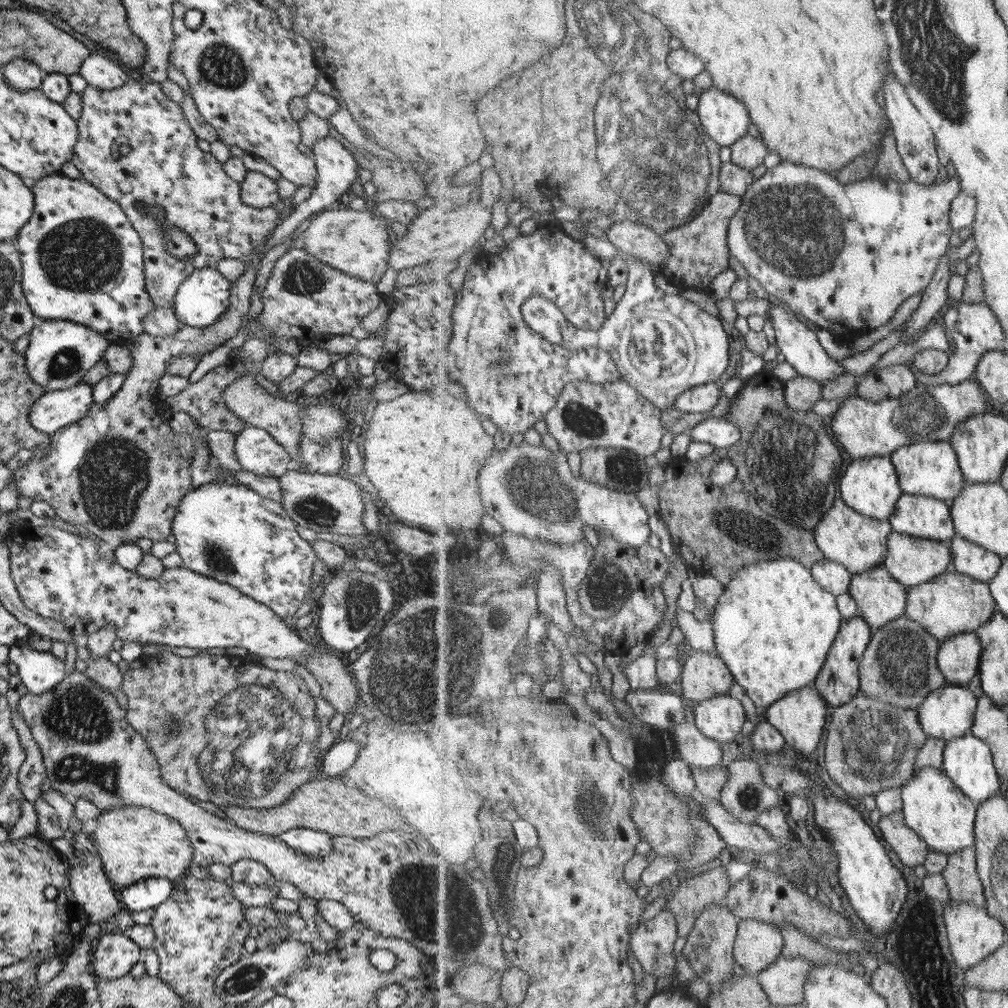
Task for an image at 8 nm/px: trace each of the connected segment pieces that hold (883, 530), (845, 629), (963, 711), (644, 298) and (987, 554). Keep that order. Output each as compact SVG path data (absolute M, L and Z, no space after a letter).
M842 498L824 514L815 530L816 541L827 560L844 564L853 575L883 566L889 550L889 537L894 530L890 521L865 516L851 508Z
M861 616L847 619L841 626L837 640L815 682L824 699L834 708L851 702L858 695L861 686L861 661L864 658L865 651L868 650L869 643L872 642L874 634L875 631L871 628L871 625Z
M948 683L933 691L918 712L929 737L950 741L971 734L977 709L978 698L967 686Z
M619 251L618 256L626 260L628 280L616 311L596 331L589 331L589 342L599 344L616 363L622 379L627 380L645 398L652 400L658 409L669 410L675 406L677 398L691 388L711 382L720 383L721 376L729 368L729 334L725 332L721 317L715 317L699 308L697 304L679 295L669 295L656 284L651 263L636 256Z
M956 535L951 540L953 567L959 573L989 583L1002 567L1004 559L996 552Z

